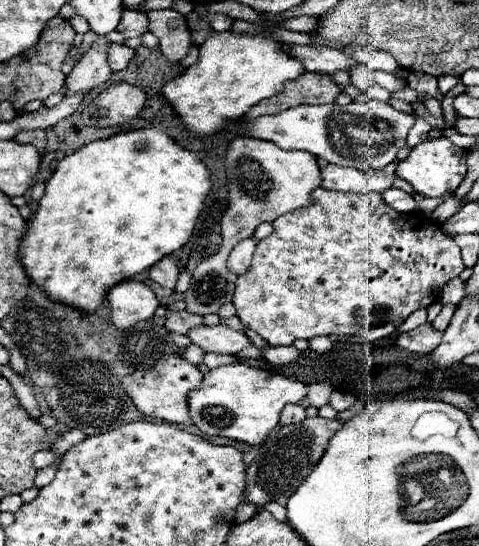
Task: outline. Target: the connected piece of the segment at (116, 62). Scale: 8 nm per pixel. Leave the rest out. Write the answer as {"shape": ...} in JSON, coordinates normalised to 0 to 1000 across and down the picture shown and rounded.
{"shape":[[[232,81],[232,88],[228,88],[228,121],[232,121],[232,128],[236,132],[257,128],[269,117],[269,110],[278,106],[278,99],[282,99],[282,92],[273,92],[261,81]]]}

